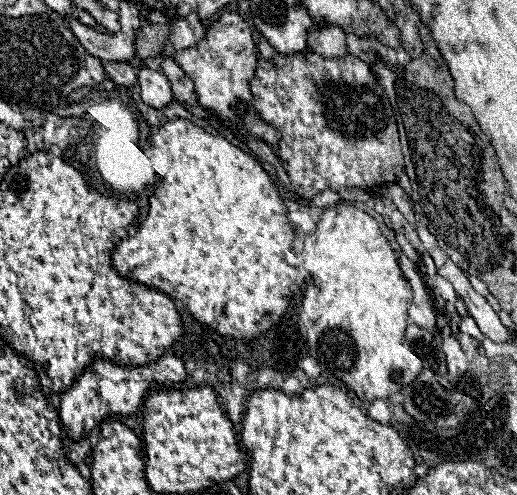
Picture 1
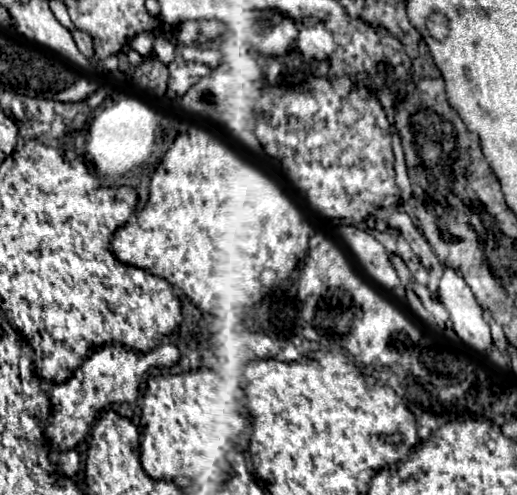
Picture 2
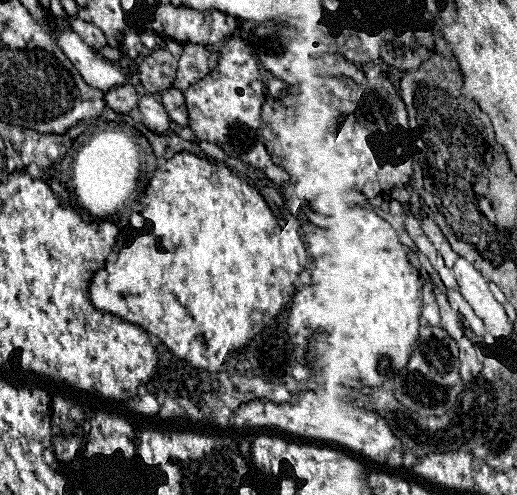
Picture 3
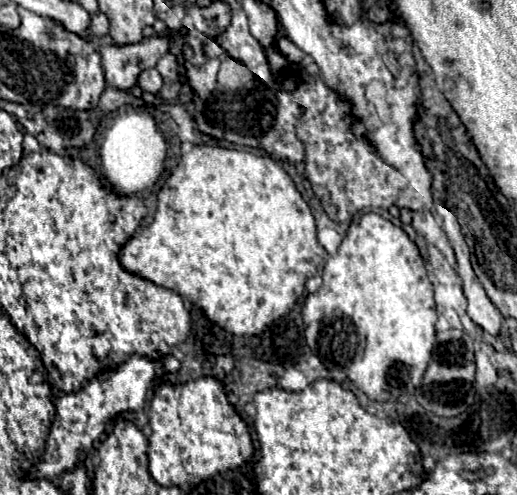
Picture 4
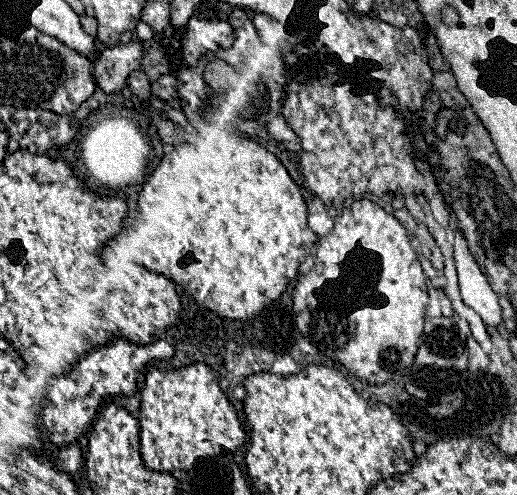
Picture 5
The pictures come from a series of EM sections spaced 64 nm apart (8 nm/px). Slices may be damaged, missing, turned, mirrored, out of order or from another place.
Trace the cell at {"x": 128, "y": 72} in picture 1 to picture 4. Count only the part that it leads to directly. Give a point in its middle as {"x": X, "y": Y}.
{"x": 121, "y": 65}

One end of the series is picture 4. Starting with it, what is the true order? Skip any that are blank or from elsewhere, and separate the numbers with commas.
4, 5, 2, 3, 1

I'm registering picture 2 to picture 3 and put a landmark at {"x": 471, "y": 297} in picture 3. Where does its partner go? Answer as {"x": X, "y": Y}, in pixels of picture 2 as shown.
{"x": 457, "y": 314}

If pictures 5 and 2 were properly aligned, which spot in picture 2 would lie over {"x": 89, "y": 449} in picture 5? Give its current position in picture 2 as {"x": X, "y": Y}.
{"x": 88, "y": 459}

